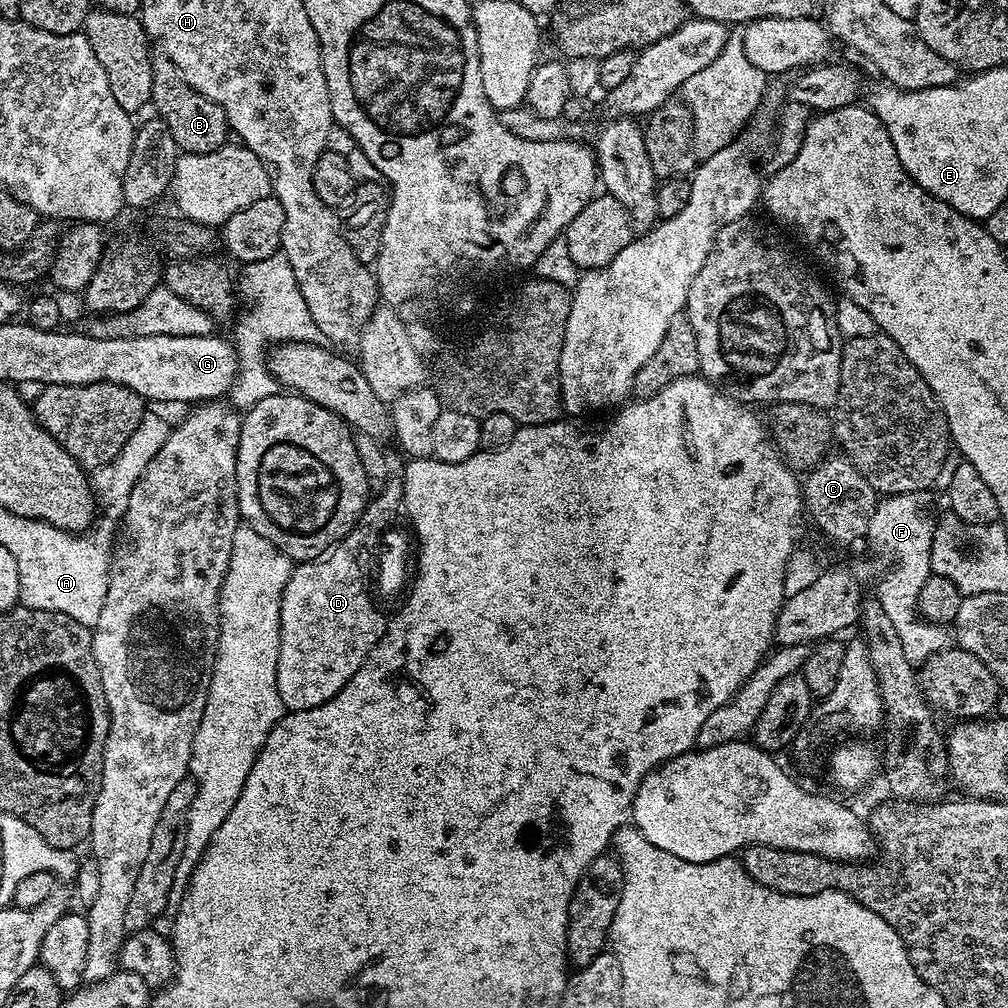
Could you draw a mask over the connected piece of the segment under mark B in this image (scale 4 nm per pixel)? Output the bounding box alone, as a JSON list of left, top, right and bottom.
[151,55,230,154]

